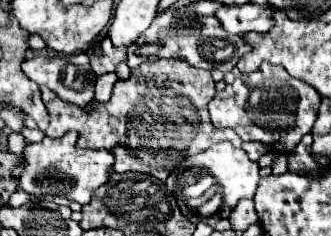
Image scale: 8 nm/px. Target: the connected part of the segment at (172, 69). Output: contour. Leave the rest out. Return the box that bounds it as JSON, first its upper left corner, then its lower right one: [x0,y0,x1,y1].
[42,58,228,180]

